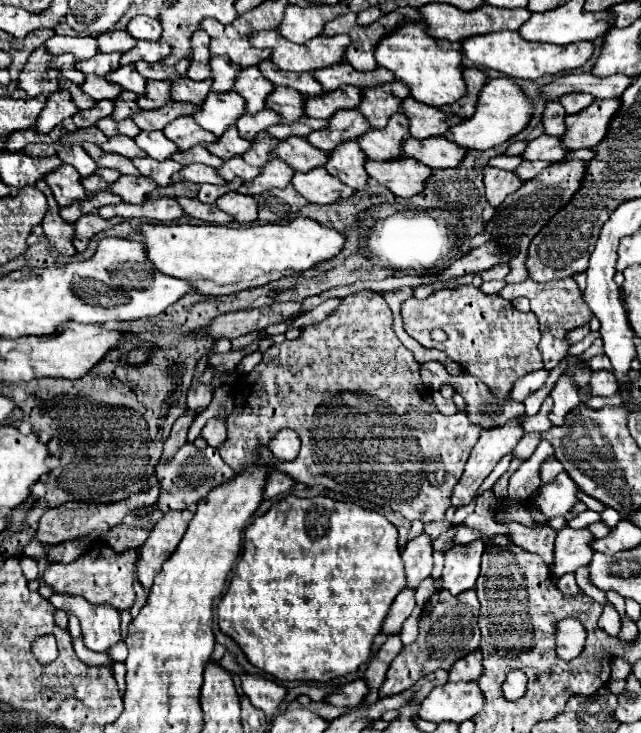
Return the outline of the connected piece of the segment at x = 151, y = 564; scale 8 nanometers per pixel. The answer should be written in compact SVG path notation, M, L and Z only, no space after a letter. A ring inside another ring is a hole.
M168 510L156 522L148 540L142 544L136 576L146 592L150 592L154 576L160 572L166 556L170 556L170 552L174 552L174 548L182 540L192 516L194 514L190 510Z

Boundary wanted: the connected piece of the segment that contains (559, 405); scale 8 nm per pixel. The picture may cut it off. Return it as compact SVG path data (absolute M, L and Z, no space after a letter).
M564 374L564 376L558 378L556 386L554 386L552 392L550 392L550 396L552 396L552 400L554 400L554 408L552 408L552 412L550 412L552 424L560 426L560 424L564 422L564 416L582 402L582 400L580 400L580 398L582 398L580 392L582 392L582 390L574 384L574 380L568 378L568 374Z

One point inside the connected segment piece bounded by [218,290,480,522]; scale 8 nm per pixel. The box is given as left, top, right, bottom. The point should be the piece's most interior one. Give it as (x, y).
(349, 389)

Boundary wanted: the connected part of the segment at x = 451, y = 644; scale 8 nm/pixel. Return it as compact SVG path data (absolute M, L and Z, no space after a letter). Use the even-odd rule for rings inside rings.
M444 590L434 592L422 608L418 640L412 642L410 646L404 646L402 652L392 660L392 664L386 672L386 680L378 690L380 696L400 694L400 692L408 690L422 676L426 676L438 668L448 670L456 660L460 660L468 652L476 650L480 644L478 612L480 612L480 602L476 598L476 590L466 590L458 596L452 596L450 592L444 592Z

